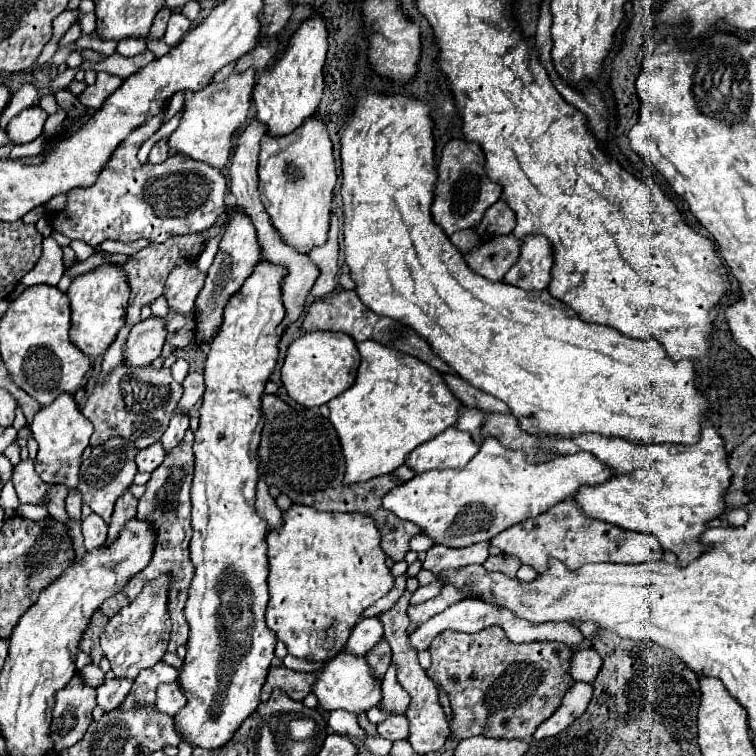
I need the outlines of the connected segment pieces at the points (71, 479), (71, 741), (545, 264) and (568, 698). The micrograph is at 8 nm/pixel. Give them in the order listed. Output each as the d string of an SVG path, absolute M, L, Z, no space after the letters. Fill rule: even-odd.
M60 394L56 402L42 406L32 420L32 434L38 442L40 450L34 460L36 474L46 484L66 484L70 490L76 490L78 486L78 468L80 468L80 454L88 446L88 440L92 436L92 422L84 418L80 412L76 400L72 394Z
M76 674L66 688L56 692L56 706L50 724L50 738L54 740L54 752L66 750L84 738L90 722L92 710L96 706L94 688L86 686Z
M526 236L518 262L506 272L504 282L524 290L544 290L550 282L552 248L546 238Z
M574 682L574 686L564 694L562 704L556 708L556 712L538 726L534 738L540 740L566 730L578 716L586 712L592 694L594 694L594 686L590 682Z

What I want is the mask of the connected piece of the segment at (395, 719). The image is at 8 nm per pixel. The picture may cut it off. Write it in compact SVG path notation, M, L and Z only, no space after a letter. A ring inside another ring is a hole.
M396 714L396 716L386 718L384 722L378 724L378 734L382 738L392 740L392 742L400 740L400 738L408 738L408 720L406 720L406 716Z

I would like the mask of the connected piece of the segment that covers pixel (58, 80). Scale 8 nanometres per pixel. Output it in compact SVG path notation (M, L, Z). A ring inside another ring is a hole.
M68 68L65 72L59 74L51 81L51 88L56 91L59 89L68 88L70 82L74 80L77 71L78 69Z

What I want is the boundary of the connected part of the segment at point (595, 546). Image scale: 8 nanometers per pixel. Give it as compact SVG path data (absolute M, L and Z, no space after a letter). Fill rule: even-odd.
M564 500L556 504L552 510L546 510L538 518L530 518L520 522L520 526L512 526L498 534L492 542L504 554L516 556L522 564L532 566L538 572L544 572L550 558L564 562L570 570L580 568L588 562L656 562L662 558L662 546L656 538L644 532L630 532L620 526L588 518L580 514L580 508L572 500Z

